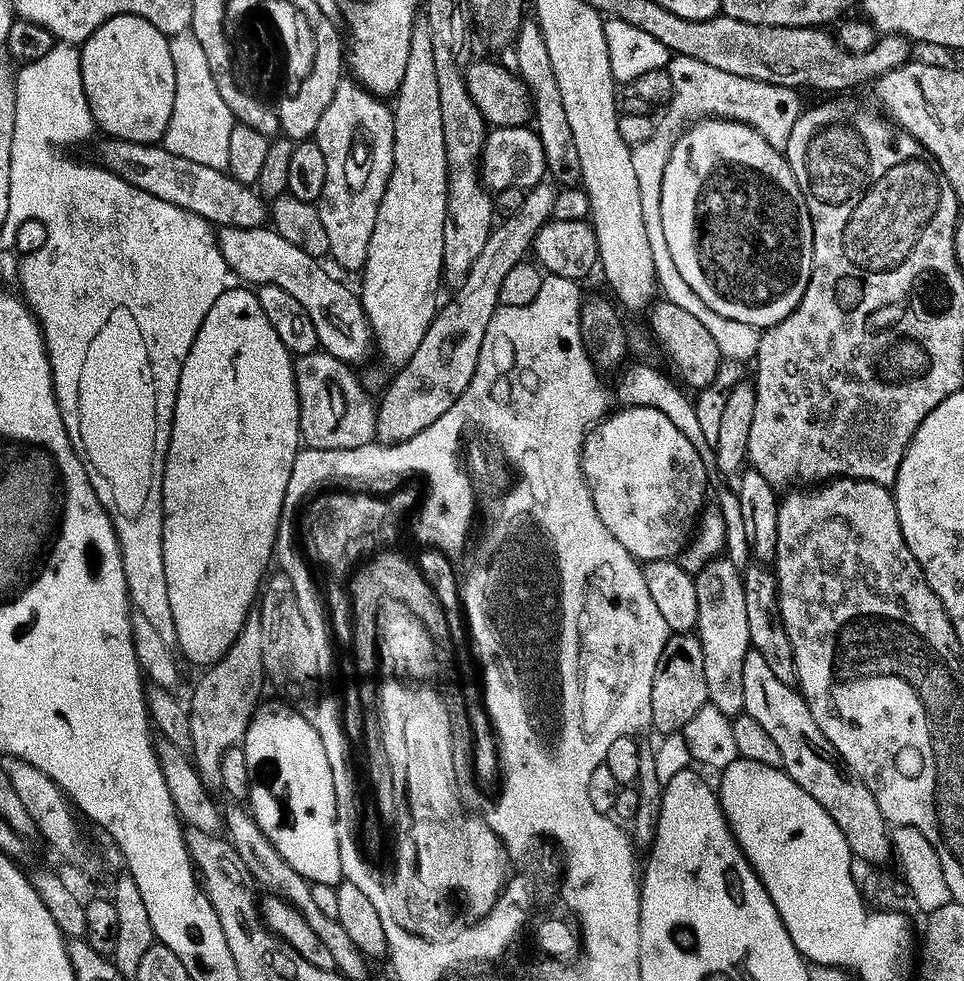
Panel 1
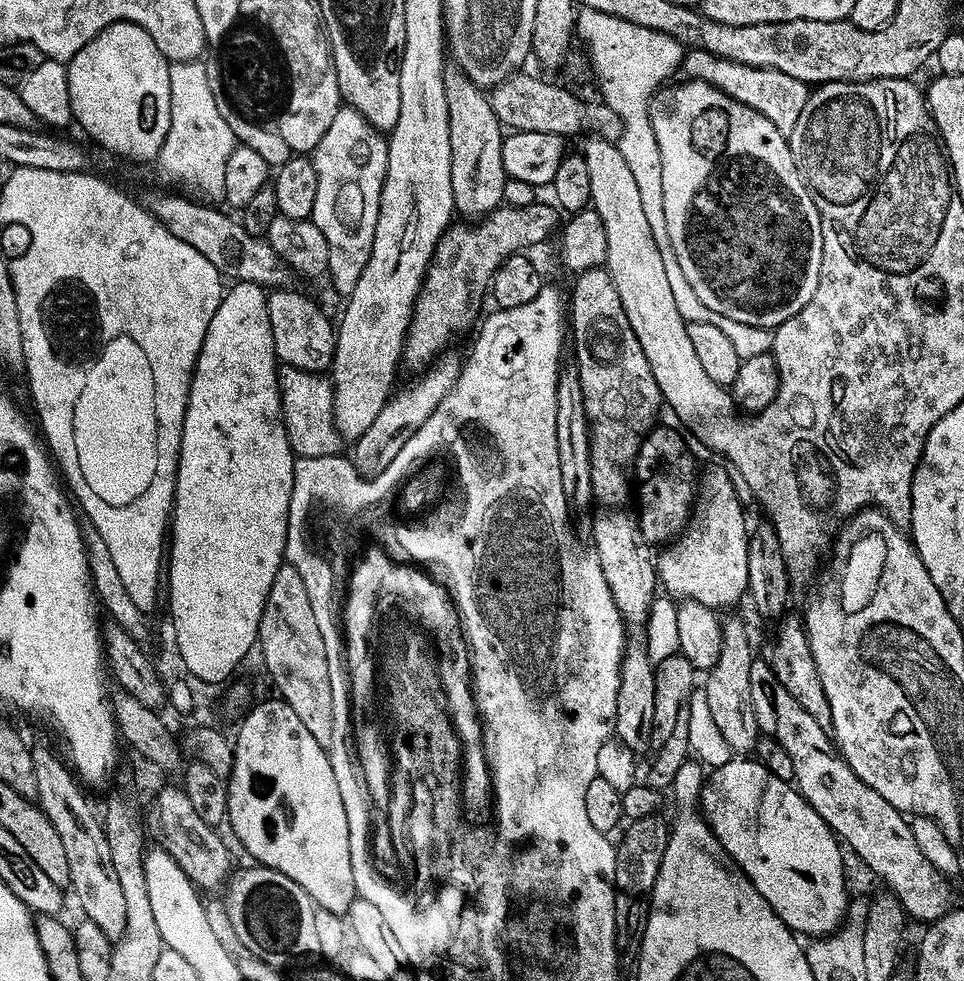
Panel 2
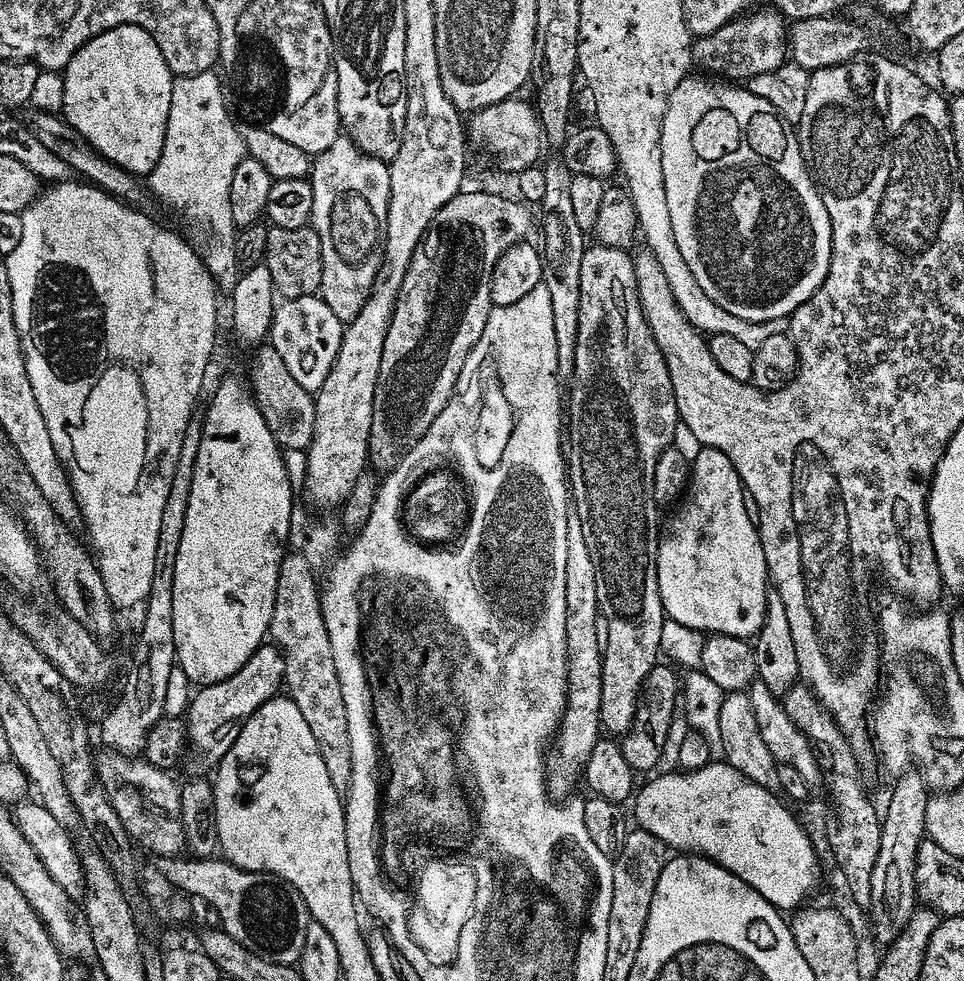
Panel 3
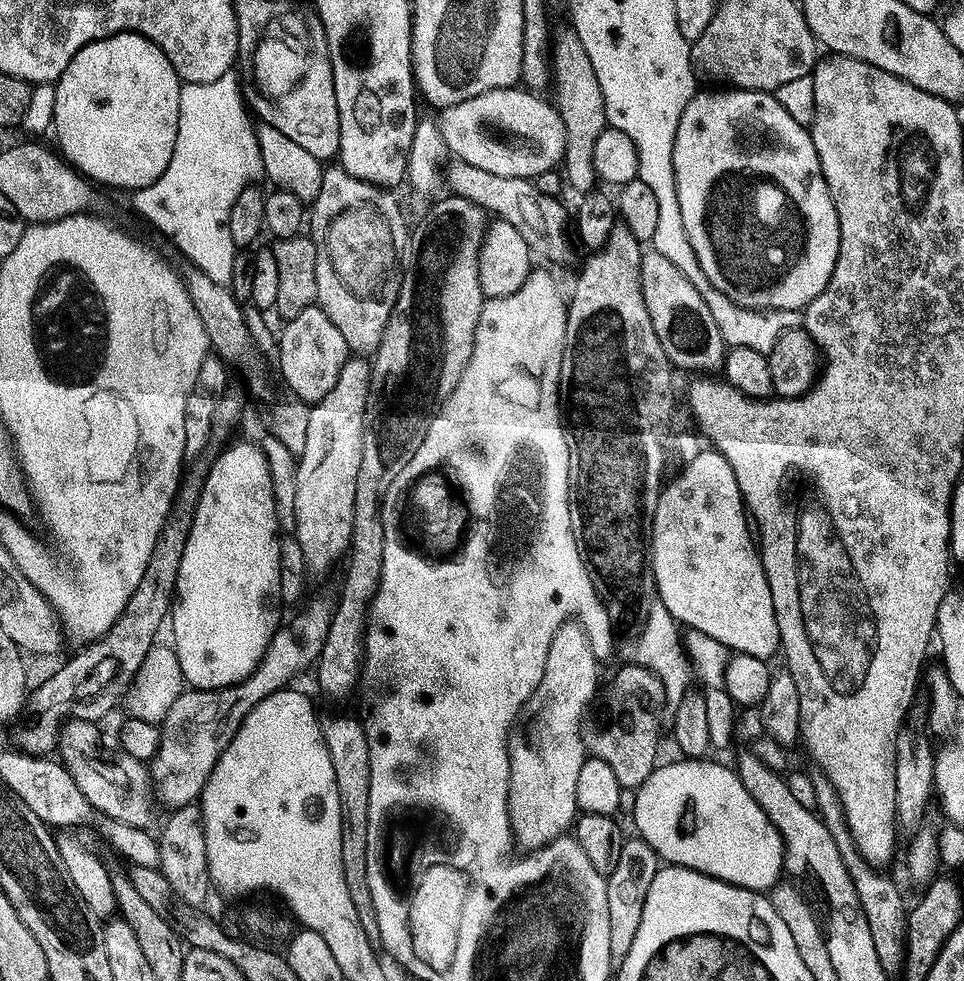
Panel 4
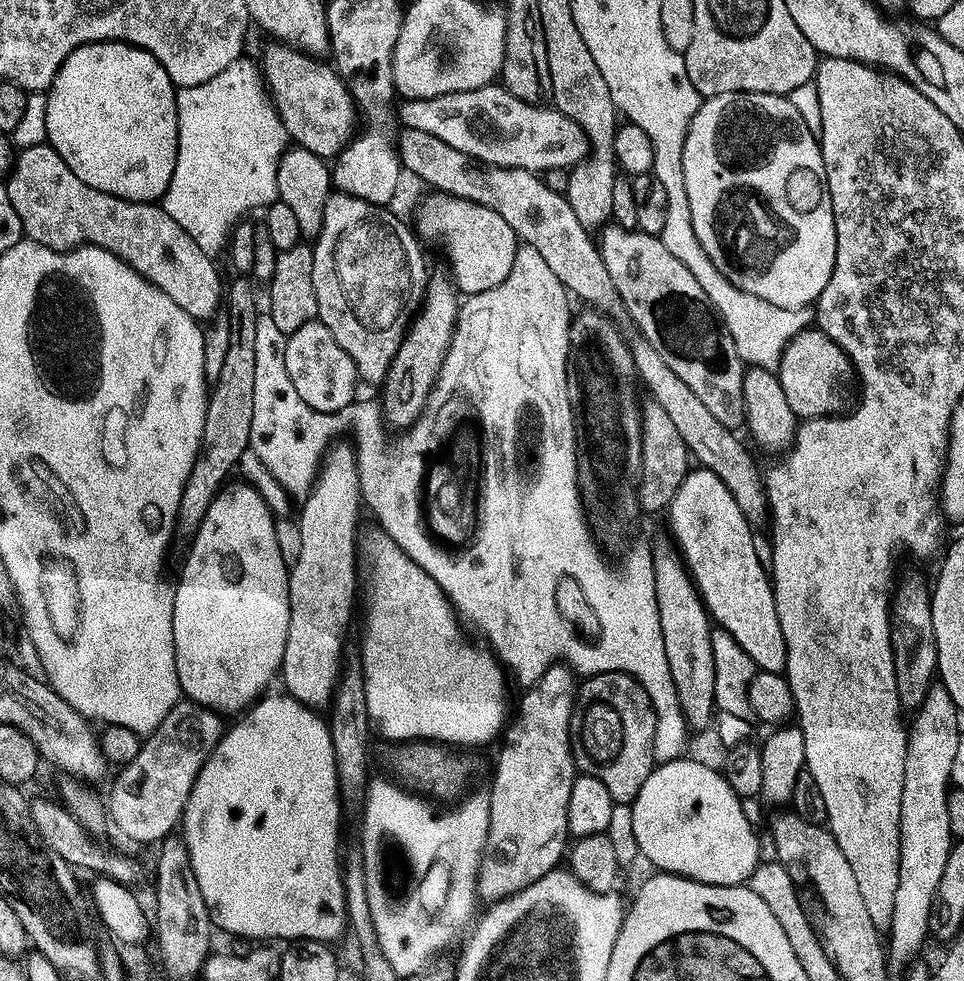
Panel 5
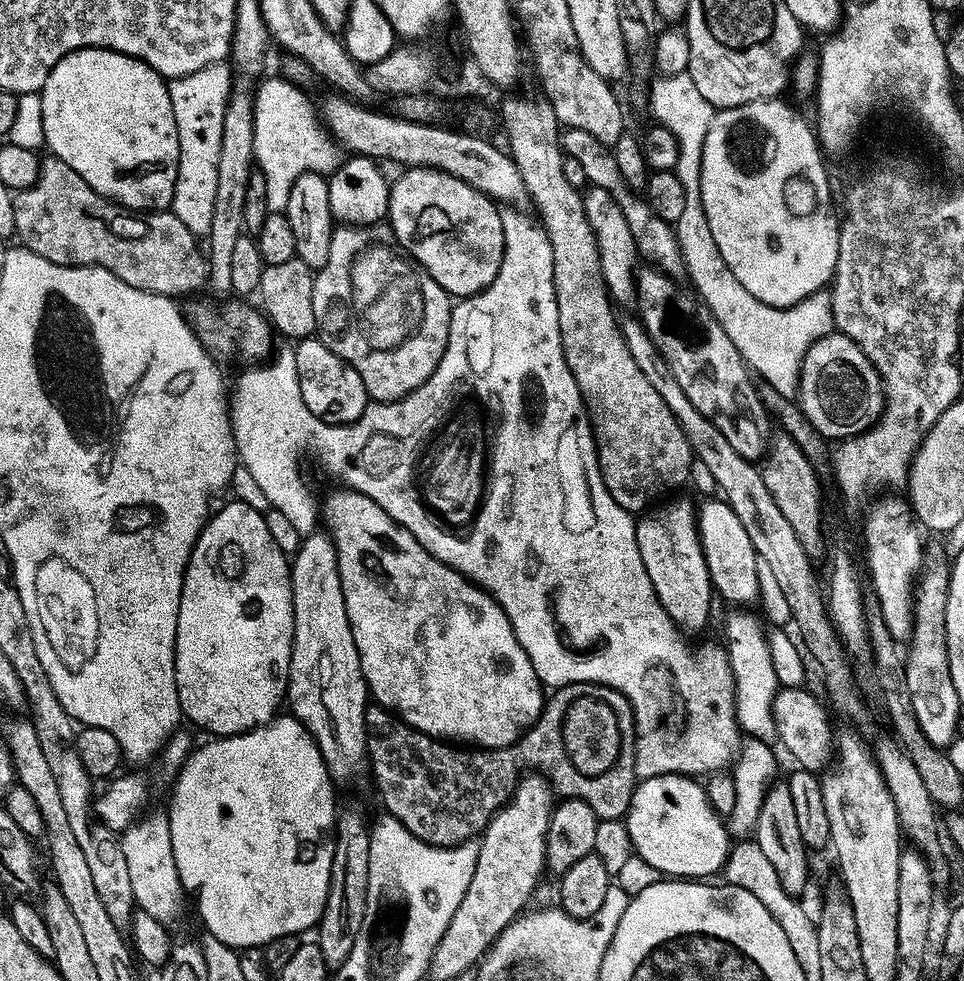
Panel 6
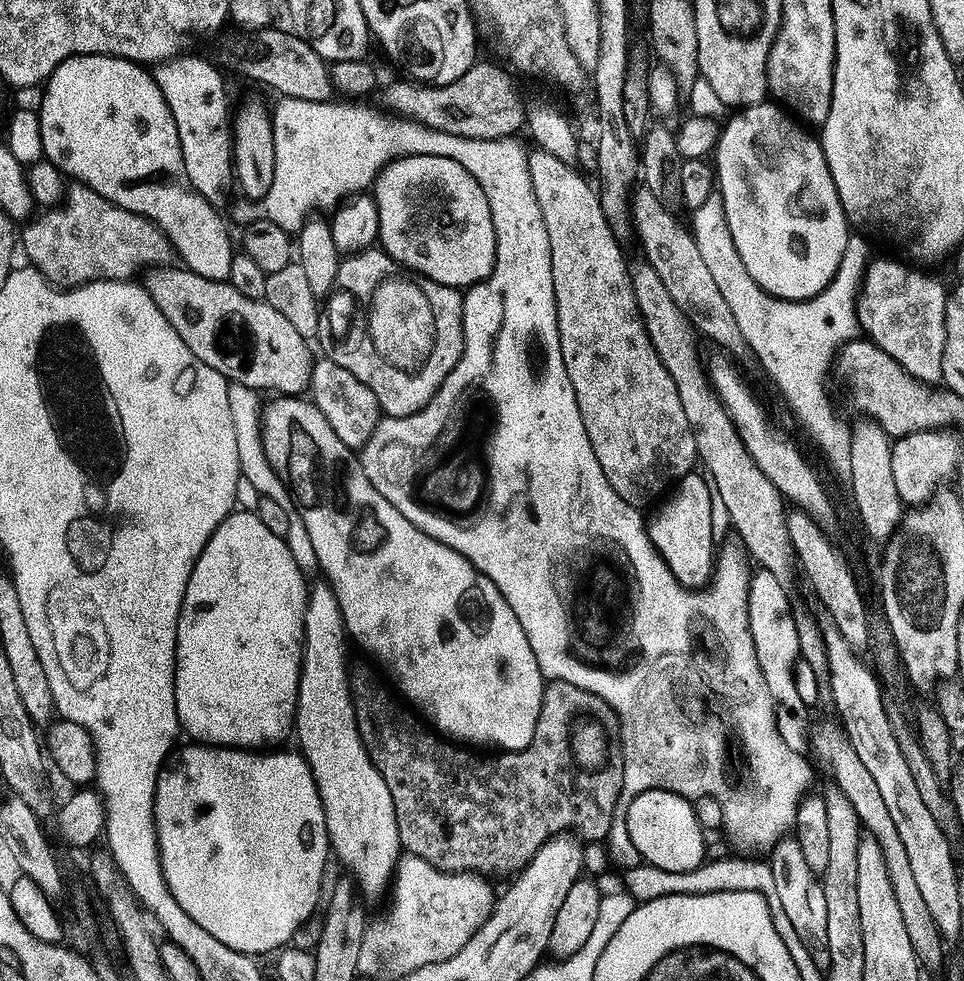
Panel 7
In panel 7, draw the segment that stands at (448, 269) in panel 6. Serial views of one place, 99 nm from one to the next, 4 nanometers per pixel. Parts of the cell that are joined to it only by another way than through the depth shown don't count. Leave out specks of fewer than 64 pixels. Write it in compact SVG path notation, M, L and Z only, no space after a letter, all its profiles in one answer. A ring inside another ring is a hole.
M397 156L374 181L379 247L385 257L457 290L467 290L492 272L496 235L482 186L454 158Z

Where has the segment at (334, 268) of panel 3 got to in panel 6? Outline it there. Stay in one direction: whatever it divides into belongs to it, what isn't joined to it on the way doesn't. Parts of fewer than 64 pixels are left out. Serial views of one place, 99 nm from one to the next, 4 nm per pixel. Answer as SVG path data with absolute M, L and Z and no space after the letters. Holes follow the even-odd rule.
M375 224L333 227L330 258L326 258L326 266L319 268L312 277L312 285L318 293L314 318L320 341L358 370L358 378L362 378L369 397L373 401L390 403L417 392L430 374L434 374L448 345L454 300L428 272L414 263L391 235L383 236L376 231L380 230Z

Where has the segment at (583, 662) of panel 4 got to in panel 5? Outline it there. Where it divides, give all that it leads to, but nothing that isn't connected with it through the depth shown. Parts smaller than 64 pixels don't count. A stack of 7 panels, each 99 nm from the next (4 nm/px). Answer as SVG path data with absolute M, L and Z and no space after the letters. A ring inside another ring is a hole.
M557 662L546 669L529 688L532 689L521 698L517 708L515 705L514 715L503 729L504 745L496 756L496 773L492 776L492 790L487 793L488 843L481 858L480 871L475 876L475 891L480 900L482 898L488 900L487 902L504 900L512 893L520 892L526 886L538 882L538 878L542 878L546 873L557 871L559 864L556 863L559 860L561 863L565 859L566 849L570 844L566 806L570 802L570 790L578 775L578 769L576 769L577 761L574 759L574 745L568 731L572 705L576 703L578 680L571 668Z

